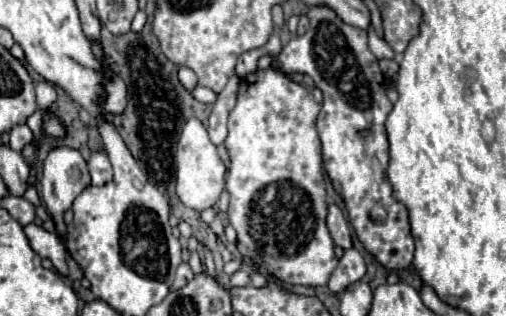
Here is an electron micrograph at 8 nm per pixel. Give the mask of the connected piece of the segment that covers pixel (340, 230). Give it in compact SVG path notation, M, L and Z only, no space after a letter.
M329 204L329 216L327 216L327 226L331 232L331 238L337 246L341 246L343 250L351 248L351 230L347 220L343 218L343 212L339 210L339 206Z

